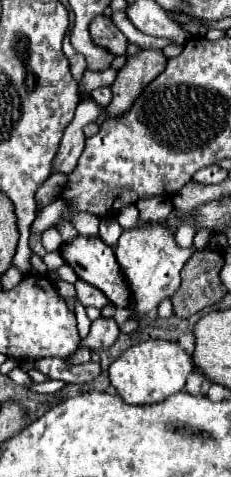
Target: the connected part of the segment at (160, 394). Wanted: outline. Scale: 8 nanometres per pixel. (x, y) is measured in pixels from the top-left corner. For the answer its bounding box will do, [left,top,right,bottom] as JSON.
[109,340,193,406]

